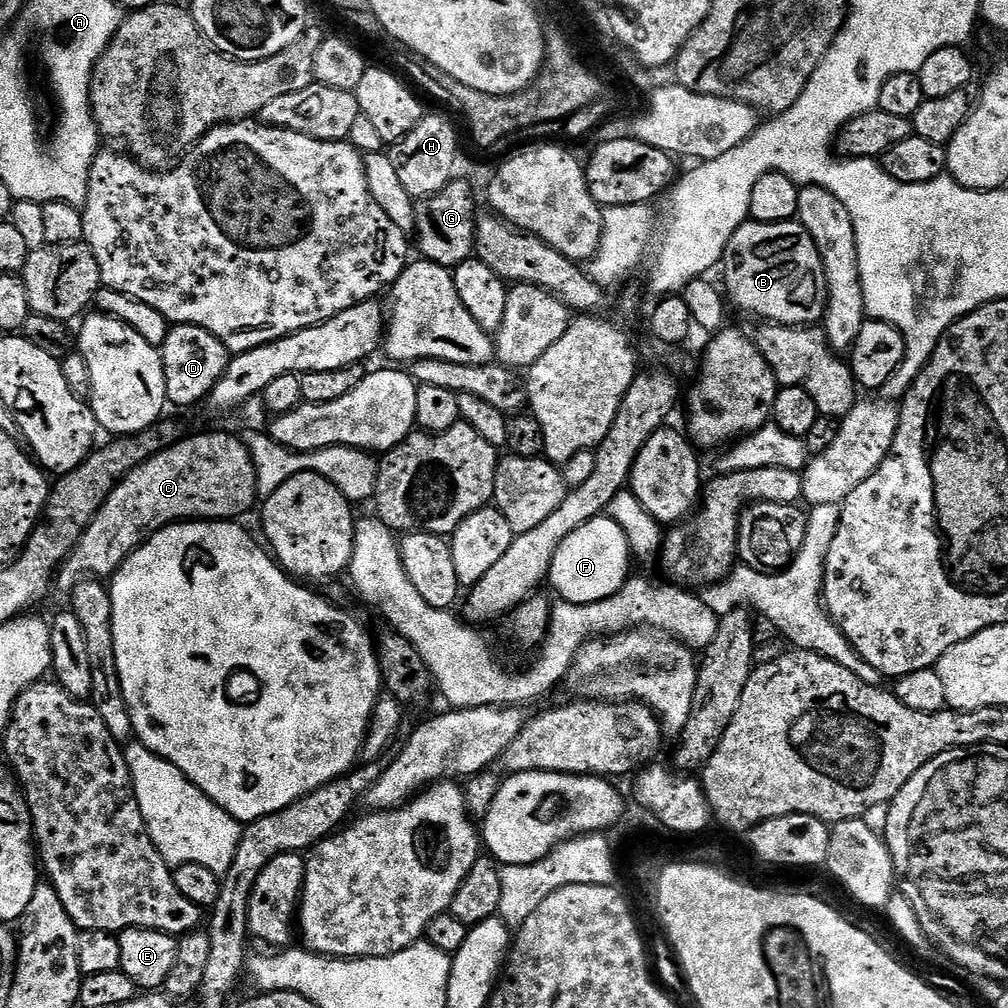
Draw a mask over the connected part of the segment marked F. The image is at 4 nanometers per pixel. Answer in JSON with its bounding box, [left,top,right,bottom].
[547,515,630,604]

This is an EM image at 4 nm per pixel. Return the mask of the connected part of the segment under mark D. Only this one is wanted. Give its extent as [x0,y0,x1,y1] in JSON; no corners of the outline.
[159,324,230,408]

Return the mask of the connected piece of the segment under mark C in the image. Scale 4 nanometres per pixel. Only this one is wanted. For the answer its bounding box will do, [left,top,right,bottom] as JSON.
[54,432,258,594]

